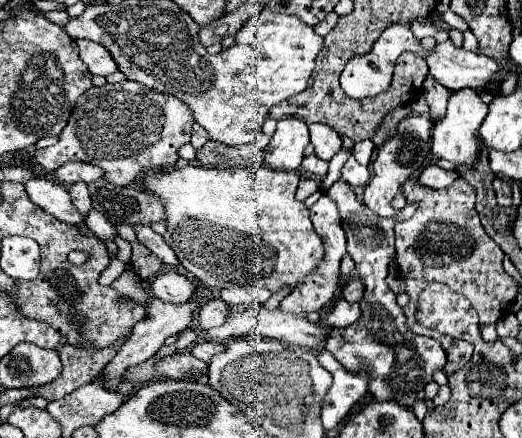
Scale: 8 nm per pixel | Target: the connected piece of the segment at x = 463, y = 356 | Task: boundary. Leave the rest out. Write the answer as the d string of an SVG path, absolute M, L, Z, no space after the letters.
M434 330L430 336L438 338L440 344L444 346L444 350L446 350L446 356L448 356L448 362L444 366L446 374L452 374L452 372L464 368L464 364L468 362L468 358L472 358L472 344L470 342L456 340L456 338L446 336L446 334L438 332L438 330Z

